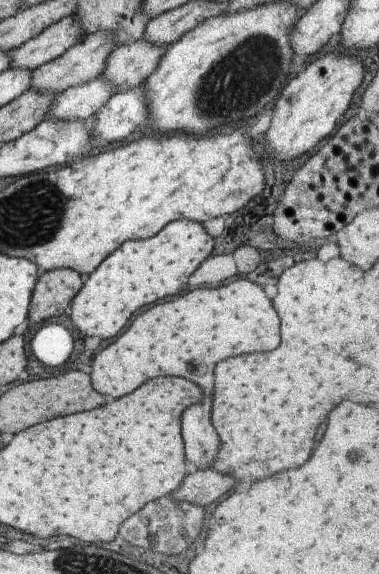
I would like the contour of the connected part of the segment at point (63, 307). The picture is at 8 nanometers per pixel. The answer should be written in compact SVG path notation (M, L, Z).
M68 268L39 273L31 291L26 321L28 325L48 317L67 314L70 300L80 289L84 277Z

